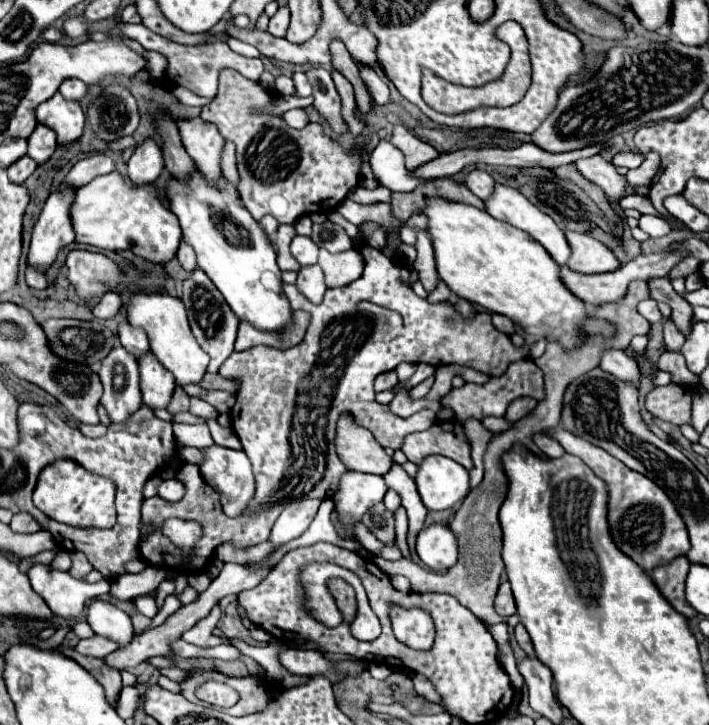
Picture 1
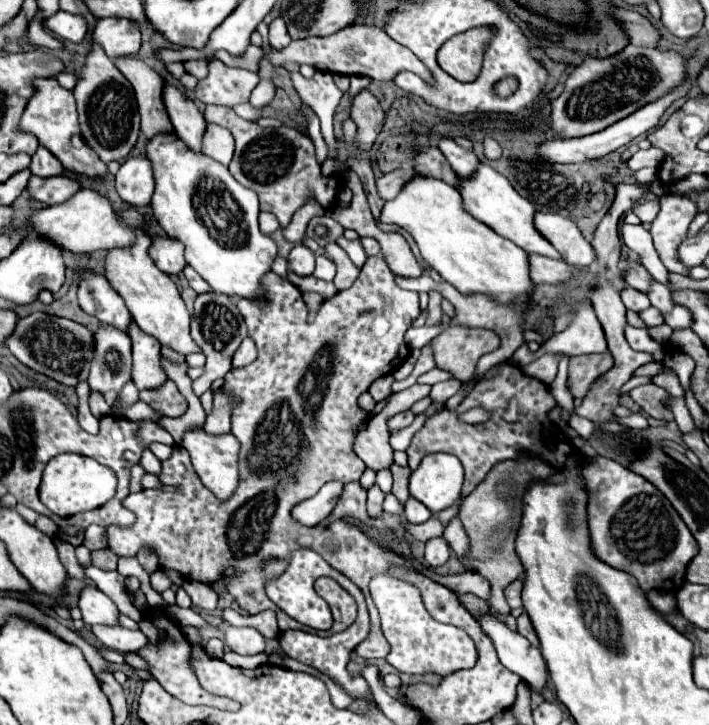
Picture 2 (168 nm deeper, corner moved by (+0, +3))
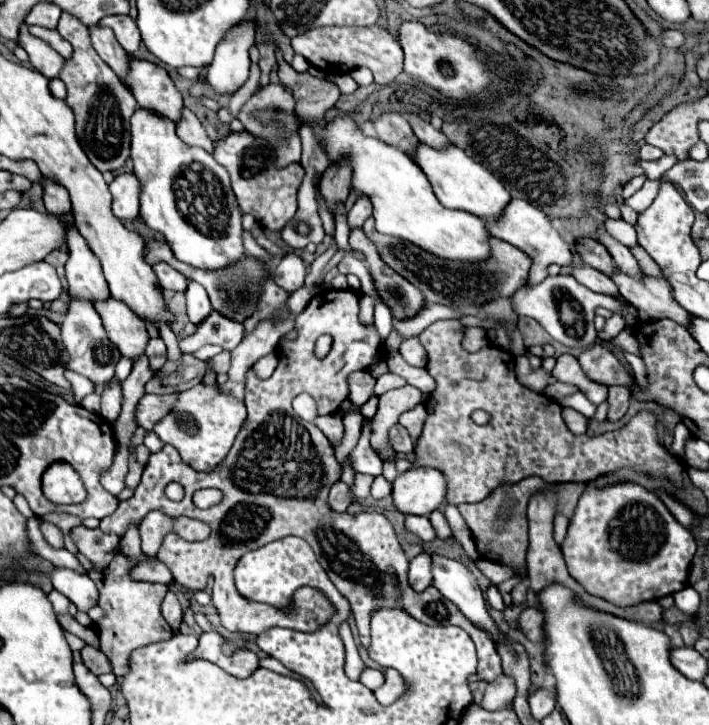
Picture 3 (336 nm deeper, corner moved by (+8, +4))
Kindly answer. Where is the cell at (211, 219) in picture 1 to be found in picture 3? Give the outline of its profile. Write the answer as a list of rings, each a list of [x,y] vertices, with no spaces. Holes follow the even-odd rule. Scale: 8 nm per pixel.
[[[137,109],[131,117],[131,159],[141,181],[141,219],[149,229],[155,229],[165,237],[179,261],[205,271],[223,271],[247,257],[241,237],[243,211],[239,209],[231,189],[227,169],[223,169],[223,165],[219,165],[211,153],[185,145],[177,137],[173,121],[167,121],[165,117],[159,117],[147,109]]]

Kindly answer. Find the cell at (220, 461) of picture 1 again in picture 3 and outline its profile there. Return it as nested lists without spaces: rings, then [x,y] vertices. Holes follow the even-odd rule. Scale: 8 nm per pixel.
[[[195,385],[189,391],[179,393],[179,399],[175,403],[175,409],[171,415],[163,417],[153,431],[159,435],[159,439],[167,445],[173,445],[181,459],[193,467],[199,473],[211,473],[229,453],[235,433],[239,431],[239,425],[245,421],[245,405],[243,401],[237,401],[235,397],[229,397],[225,393],[217,391],[217,385]]]

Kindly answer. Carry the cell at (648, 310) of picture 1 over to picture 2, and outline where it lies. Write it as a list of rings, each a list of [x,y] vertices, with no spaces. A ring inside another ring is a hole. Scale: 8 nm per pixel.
[[[625,286],[621,290],[621,300],[627,306],[627,310],[633,310],[633,312],[641,312],[641,310],[651,306],[647,294],[643,294],[643,292],[639,292],[639,290],[631,288],[631,286]]]

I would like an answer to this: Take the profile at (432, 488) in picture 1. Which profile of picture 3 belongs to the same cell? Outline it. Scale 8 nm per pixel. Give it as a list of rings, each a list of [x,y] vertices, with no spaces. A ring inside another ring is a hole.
[[[413,467],[393,481],[393,503],[401,513],[429,515],[445,501],[447,477],[435,467]]]

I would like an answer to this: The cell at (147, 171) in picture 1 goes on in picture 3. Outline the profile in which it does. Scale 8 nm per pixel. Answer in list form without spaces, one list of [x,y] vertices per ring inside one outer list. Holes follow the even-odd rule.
[[[121,173],[109,183],[109,191],[113,195],[113,213],[115,217],[135,219],[139,215],[139,195],[141,181],[135,173]]]

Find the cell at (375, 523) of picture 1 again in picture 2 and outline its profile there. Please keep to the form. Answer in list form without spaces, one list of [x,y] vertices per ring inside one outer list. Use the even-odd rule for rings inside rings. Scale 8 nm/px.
[[[375,484],[375,486],[371,486],[371,490],[369,490],[369,496],[367,496],[367,510],[369,510],[369,514],[371,516],[377,516],[377,514],[381,514],[381,504],[383,504],[383,498],[385,498],[385,494],[379,490],[379,486]]]

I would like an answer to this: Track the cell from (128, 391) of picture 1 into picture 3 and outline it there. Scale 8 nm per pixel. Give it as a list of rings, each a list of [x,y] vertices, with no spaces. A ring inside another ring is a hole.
[[[69,301],[69,313],[65,315],[65,321],[61,325],[61,337],[67,345],[71,361],[67,363],[67,369],[87,377],[95,385],[107,385],[115,375],[115,365],[121,359],[119,349],[109,341],[101,317],[95,311],[93,305],[87,305],[87,301]]]

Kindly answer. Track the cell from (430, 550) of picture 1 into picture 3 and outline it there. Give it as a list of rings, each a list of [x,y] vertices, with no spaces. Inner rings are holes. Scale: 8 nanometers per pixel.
[[[421,551],[417,557],[411,559],[409,565],[409,583],[413,585],[413,589],[423,591],[425,587],[429,587],[431,581],[431,555]]]

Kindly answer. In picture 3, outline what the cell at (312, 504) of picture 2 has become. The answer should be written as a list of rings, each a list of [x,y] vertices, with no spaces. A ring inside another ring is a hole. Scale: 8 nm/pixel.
[[[337,481],[333,487],[331,487],[331,491],[329,491],[329,507],[333,509],[333,511],[345,511],[347,507],[351,505],[351,493],[349,493],[349,489],[347,489],[347,485],[345,483],[341,483],[341,481]]]

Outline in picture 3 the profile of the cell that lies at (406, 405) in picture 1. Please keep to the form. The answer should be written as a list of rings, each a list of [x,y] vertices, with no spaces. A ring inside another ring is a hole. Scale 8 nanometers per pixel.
[[[399,423],[391,427],[389,441],[391,441],[391,445],[393,445],[393,449],[397,453],[411,453],[411,449],[413,449],[413,441],[411,441],[407,429],[403,425],[399,425]]]

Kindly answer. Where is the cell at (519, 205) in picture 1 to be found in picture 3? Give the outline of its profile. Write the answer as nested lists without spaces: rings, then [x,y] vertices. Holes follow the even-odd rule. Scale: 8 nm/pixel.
[[[421,143],[415,153],[415,163],[427,173],[427,177],[435,189],[435,195],[449,209],[467,211],[485,221],[497,221],[503,215],[503,211],[507,209],[507,205],[511,203],[511,195],[503,187],[503,183],[493,173],[483,169],[483,165],[473,161],[469,155],[465,155],[463,149],[459,149],[455,145],[449,145],[443,151],[437,151],[437,149],[431,149]]]

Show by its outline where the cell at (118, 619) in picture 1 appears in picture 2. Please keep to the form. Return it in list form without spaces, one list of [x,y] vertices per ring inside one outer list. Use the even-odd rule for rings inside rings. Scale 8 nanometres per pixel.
[[[83,586],[79,596],[79,608],[83,612],[83,622],[87,626],[93,624],[105,624],[105,626],[117,626],[119,610],[111,598],[107,598],[99,588],[95,586]]]

